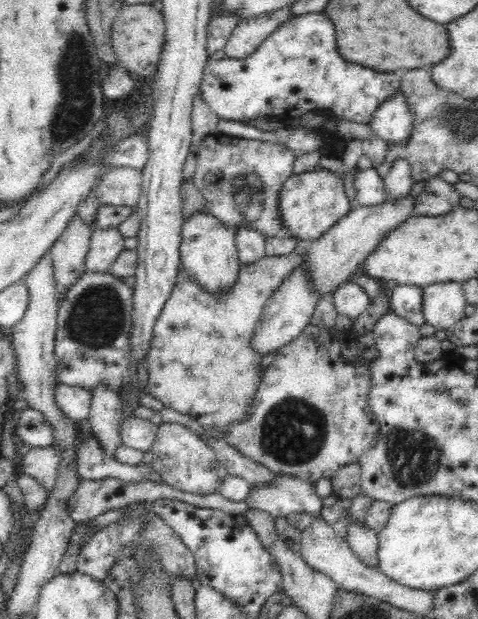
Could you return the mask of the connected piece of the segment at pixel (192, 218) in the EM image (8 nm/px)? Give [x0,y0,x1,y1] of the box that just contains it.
[179,209,239,297]

